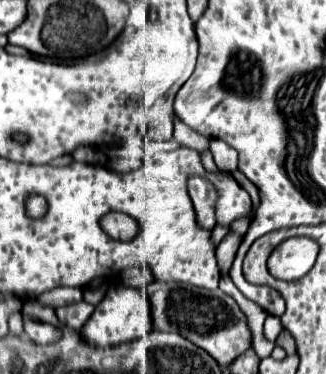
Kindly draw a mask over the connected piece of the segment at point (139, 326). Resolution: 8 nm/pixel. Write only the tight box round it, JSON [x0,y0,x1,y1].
[81,288,151,348]

